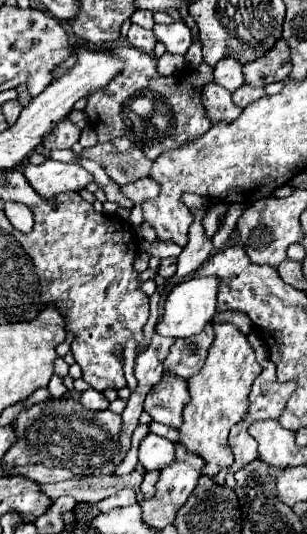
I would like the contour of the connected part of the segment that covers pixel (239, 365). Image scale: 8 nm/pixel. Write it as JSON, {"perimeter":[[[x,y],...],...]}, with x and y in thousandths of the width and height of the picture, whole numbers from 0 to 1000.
{"perimeter":[[[697,605],[697,620],[704,620],[704,635],[678,657],[658,695],[612,710],[612,728],[619,728],[625,747],[599,762],[599,792],[586,796],[586,830],[671,860],[664,890],[678,890],[678,893],[697,893],[717,878],[756,871],[762,852],[743,837],[743,811],[749,811],[749,800],[762,800],[782,785],[801,781],[801,747],[808,747],[821,713],[853,695],[853,684],[834,676],[834,661],[821,654],[821,646],[808,642],[801,627],[762,605]]]}

